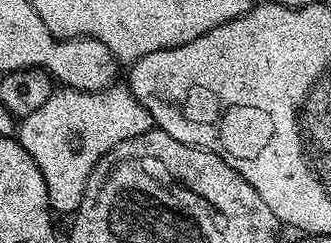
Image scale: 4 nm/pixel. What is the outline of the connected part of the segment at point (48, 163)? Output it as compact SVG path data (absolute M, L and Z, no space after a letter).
M113 84L104 90L56 88L38 112L19 119L18 141L30 152L42 172L42 180L46 180L48 205L57 215L71 215L82 204L86 183L98 160L122 140L142 136L153 126L150 112L127 85Z

